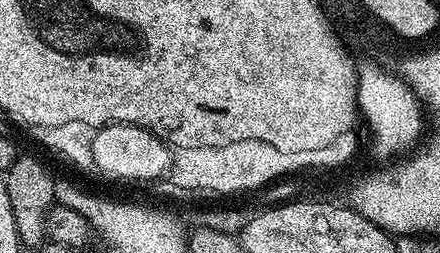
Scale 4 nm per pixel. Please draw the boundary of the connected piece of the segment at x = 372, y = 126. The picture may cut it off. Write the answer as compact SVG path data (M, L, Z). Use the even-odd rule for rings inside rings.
M376 63L362 66L358 73L358 109L368 150L378 164L386 164L407 153L424 132L421 100L399 75L386 72ZM366 130L366 132L365 132Z

